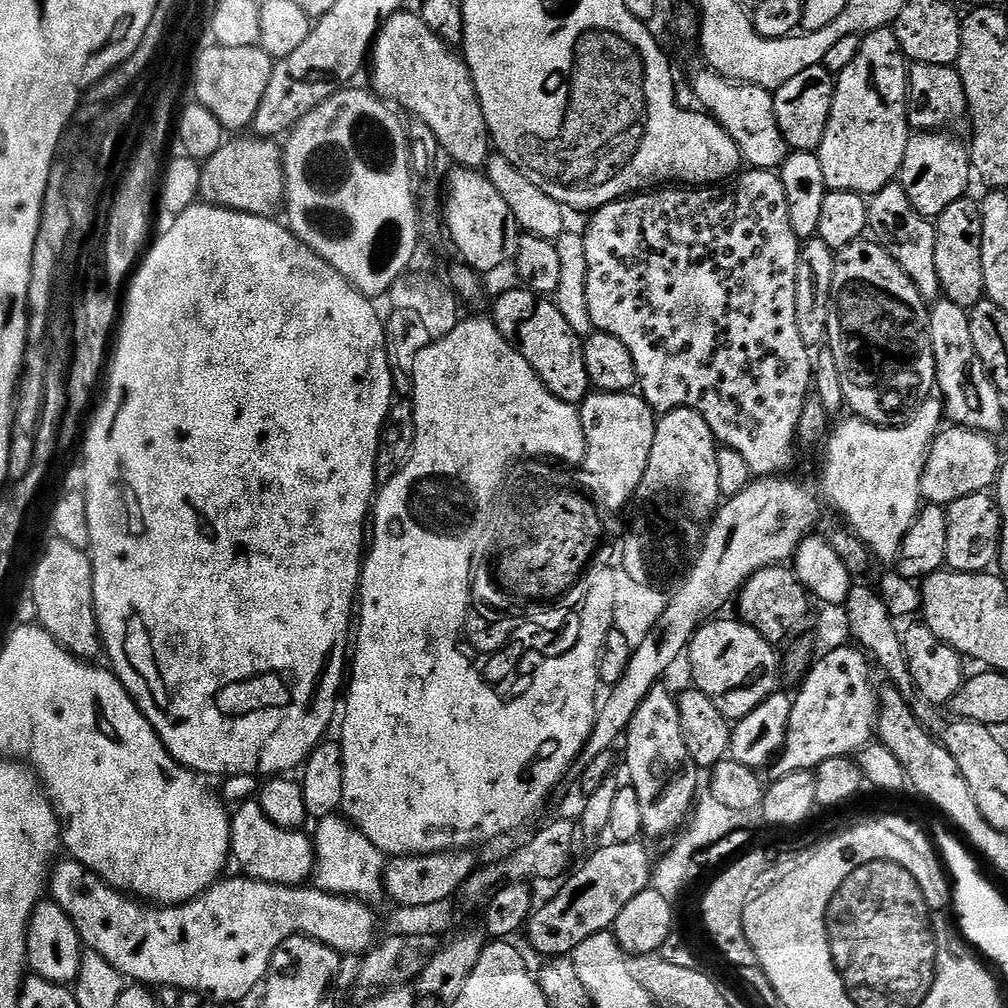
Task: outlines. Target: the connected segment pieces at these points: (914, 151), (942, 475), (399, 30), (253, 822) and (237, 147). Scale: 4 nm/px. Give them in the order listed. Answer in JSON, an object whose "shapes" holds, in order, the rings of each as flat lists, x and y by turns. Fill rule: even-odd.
{"shapes":[[[944,130,916,132,906,146,906,158,900,167,898,183,906,190,910,206,918,214,935,218,953,202,965,199,968,183,974,180,972,161,967,147,964,148]],[[948,426,937,432,922,474,921,497,927,503,947,506,966,498,966,494,988,492,996,483,1002,459,999,446,992,440,989,433,975,432,973,428]],[[415,11,395,12,380,25,370,49,370,88,385,101,393,105,401,104,409,112,409,117,425,123,434,132,439,147,444,148,445,154,453,160,453,165,473,170,483,169,487,165,490,137,472,73,468,71,468,61,459,51,442,42,442,38,438,38,438,34,434,34,434,30,430,30,430,26,426,26,424,19]],[[255,799,237,803,235,808,230,816,232,822,230,856,234,864,244,871,241,873,247,879,291,888,307,885,313,879,316,846,313,837,309,833,307,836,307,831,283,828,270,822,270,818,266,818,262,806]],[[248,134,245,140,229,139,200,170,199,199,217,208,229,208,251,216,271,217,281,211,284,198,284,153,275,139]]]}

